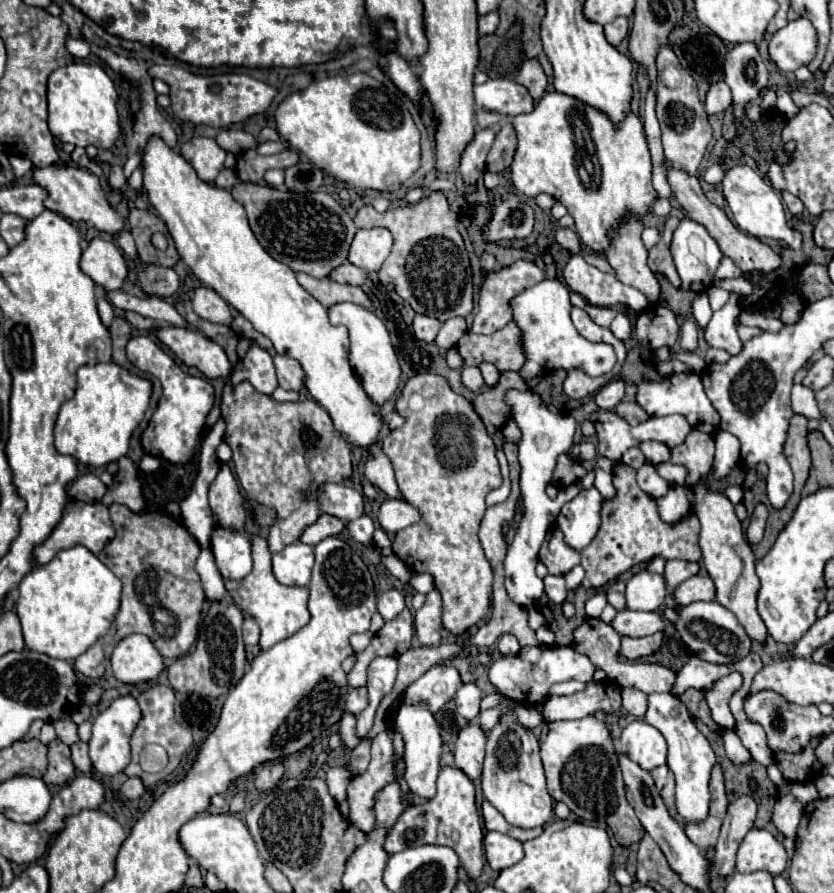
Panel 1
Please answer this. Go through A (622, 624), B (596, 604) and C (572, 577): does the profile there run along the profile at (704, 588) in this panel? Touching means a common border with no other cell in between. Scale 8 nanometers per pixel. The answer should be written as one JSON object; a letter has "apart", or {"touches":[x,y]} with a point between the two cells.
{"A":"apart","B":"apart","C":"apart"}

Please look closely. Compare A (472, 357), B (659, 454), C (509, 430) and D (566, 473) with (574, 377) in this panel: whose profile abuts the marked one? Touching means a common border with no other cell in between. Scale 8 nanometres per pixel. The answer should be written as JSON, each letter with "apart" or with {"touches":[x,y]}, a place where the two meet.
{"A":"apart","B":"apart","C":"apart","D":"apart"}

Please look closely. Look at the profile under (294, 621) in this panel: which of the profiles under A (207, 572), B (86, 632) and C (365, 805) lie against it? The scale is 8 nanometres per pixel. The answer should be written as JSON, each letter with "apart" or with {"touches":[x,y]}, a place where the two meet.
{"A":{"touches":[226,589]},"B":"apart","C":"apart"}

